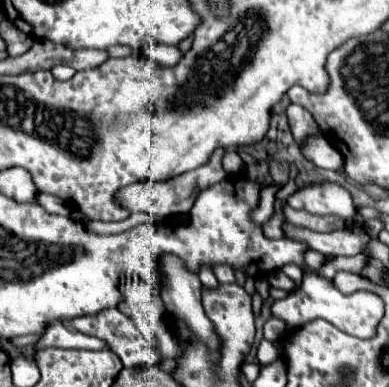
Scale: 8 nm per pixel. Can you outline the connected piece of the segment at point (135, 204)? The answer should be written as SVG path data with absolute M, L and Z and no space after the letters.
M215 149L213 157L209 157L209 161L205 165L201 165L201 167L189 171L189 173L183 173L175 179L169 179L169 181L139 181L139 183L127 185L125 189L117 191L117 203L125 205L131 213L143 212L150 216L159 215L159 217L183 215L193 207L195 197L203 189L207 189L207 187L211 187L211 185L215 185L215 183L219 183L227 177L227 173L221 167L223 153L225 153L225 149Z

